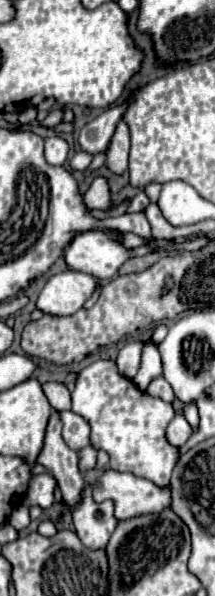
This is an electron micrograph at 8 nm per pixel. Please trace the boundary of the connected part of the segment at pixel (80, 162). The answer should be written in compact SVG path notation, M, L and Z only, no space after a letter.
M78 151L74 157L72 157L72 161L70 161L70 169L72 171L76 171L76 169L86 169L90 163L92 163L92 155L90 153L86 153L86 151Z

